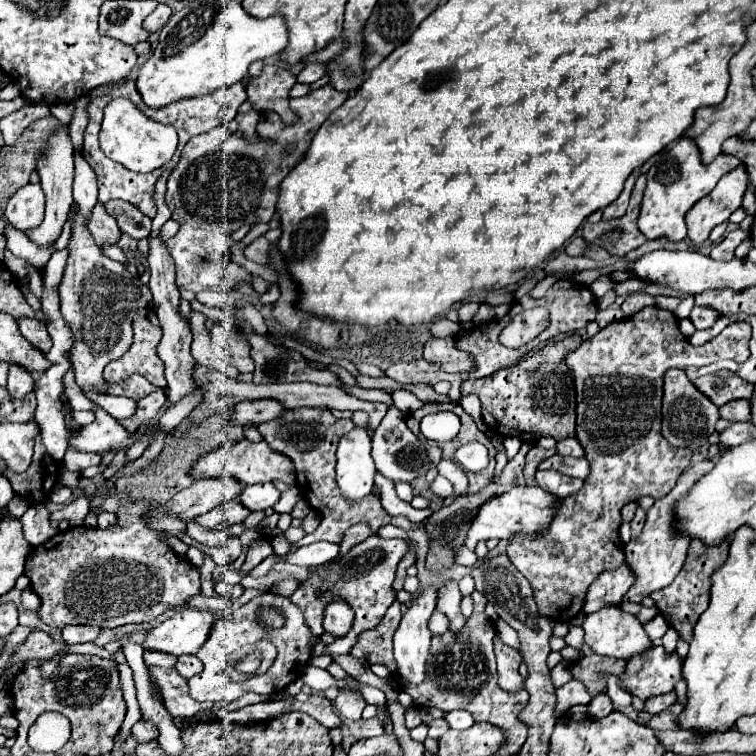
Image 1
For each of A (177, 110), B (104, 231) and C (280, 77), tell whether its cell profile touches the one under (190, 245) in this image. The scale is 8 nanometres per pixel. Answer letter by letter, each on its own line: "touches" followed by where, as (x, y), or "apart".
A: touches (203, 132)
B: apart
C: touches (281, 118)

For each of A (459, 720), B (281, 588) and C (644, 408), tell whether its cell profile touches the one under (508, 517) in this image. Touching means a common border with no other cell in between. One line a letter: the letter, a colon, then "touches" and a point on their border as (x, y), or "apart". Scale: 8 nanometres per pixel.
A: apart
B: apart
C: touches (540, 533)

